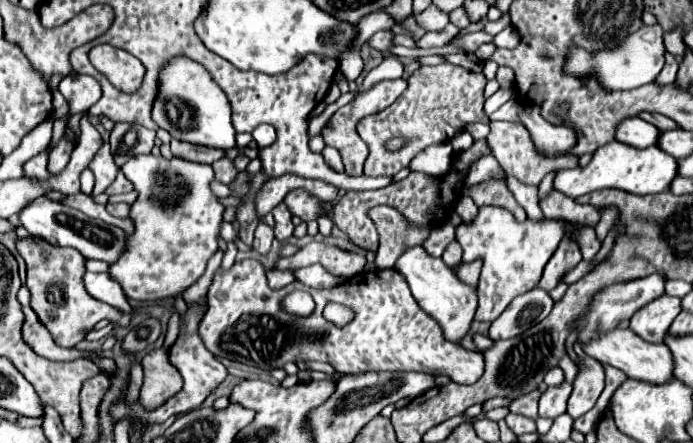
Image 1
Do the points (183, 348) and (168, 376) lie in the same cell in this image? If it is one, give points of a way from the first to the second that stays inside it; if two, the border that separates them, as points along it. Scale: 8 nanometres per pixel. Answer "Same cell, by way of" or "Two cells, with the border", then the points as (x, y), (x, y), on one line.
Two cells, with the border (175, 395), (183, 387), (184, 379), (181, 377), (180, 371), (176, 366), (169, 361), (169, 349)

